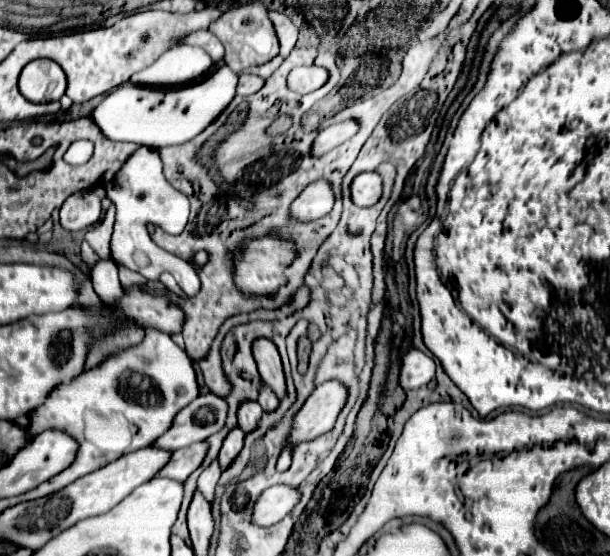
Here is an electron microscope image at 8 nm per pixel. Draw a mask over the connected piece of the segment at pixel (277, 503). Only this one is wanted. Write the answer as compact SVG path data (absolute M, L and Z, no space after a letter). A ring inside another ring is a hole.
M274 485L268 487L254 503L250 521L258 527L268 527L284 519L286 513L292 511L292 507L298 503L300 493L296 487L288 485Z

